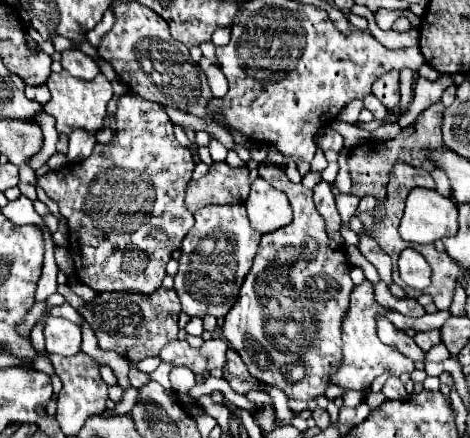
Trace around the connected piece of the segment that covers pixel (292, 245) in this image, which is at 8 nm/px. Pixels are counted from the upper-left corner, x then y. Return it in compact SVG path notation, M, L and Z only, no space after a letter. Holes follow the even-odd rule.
M265 161L265 163L259 165L259 175L261 175L265 181L269 181L275 189L287 193L287 197L289 197L289 201L291 201L291 207L293 207L293 221L291 221L287 227L281 227L281 229L277 229L277 231L267 233L267 235L261 237L261 243L259 243L259 251L257 251L257 255L255 255L253 269L249 271L249 275L247 275L249 279L245 281L243 289L241 289L241 297L245 297L245 301L243 301L243 299L237 299L237 307L233 309L237 315L231 315L231 313L229 313L229 315L225 317L223 335L225 335L225 339L229 341L229 345L241 355L241 359L245 361L249 373L251 373L255 379L259 379L259 381L263 381L263 383L271 383L271 385L281 387L281 389L289 395L289 399L299 399L299 401L309 403L309 401L315 401L317 397L325 395L325 391L327 391L327 387L329 387L329 375L333 375L333 369L337 369L337 365L341 365L341 321L343 321L345 313L349 311L349 293L351 293L351 289L353 289L353 281L351 281L351 277L349 277L351 265L349 265L349 261L347 261L345 249L343 249L339 243L329 241L329 237L327 237L327 233L325 233L325 221L321 221L321 215L317 213L317 209L315 209L315 205L313 205L311 189L303 187L303 183L293 183L293 181L289 181L289 177L285 175L285 169L279 167L279 165L273 165L273 163L269 163L269 161ZM263 273L269 273L269 339L263 339L263 319L251 319L251 317L255 317L255 311L257 311L255 307L259 307L259 297L257 297L257 293L255 293L255 289L253 289L253 277L259 277L259 275L263 275Z

